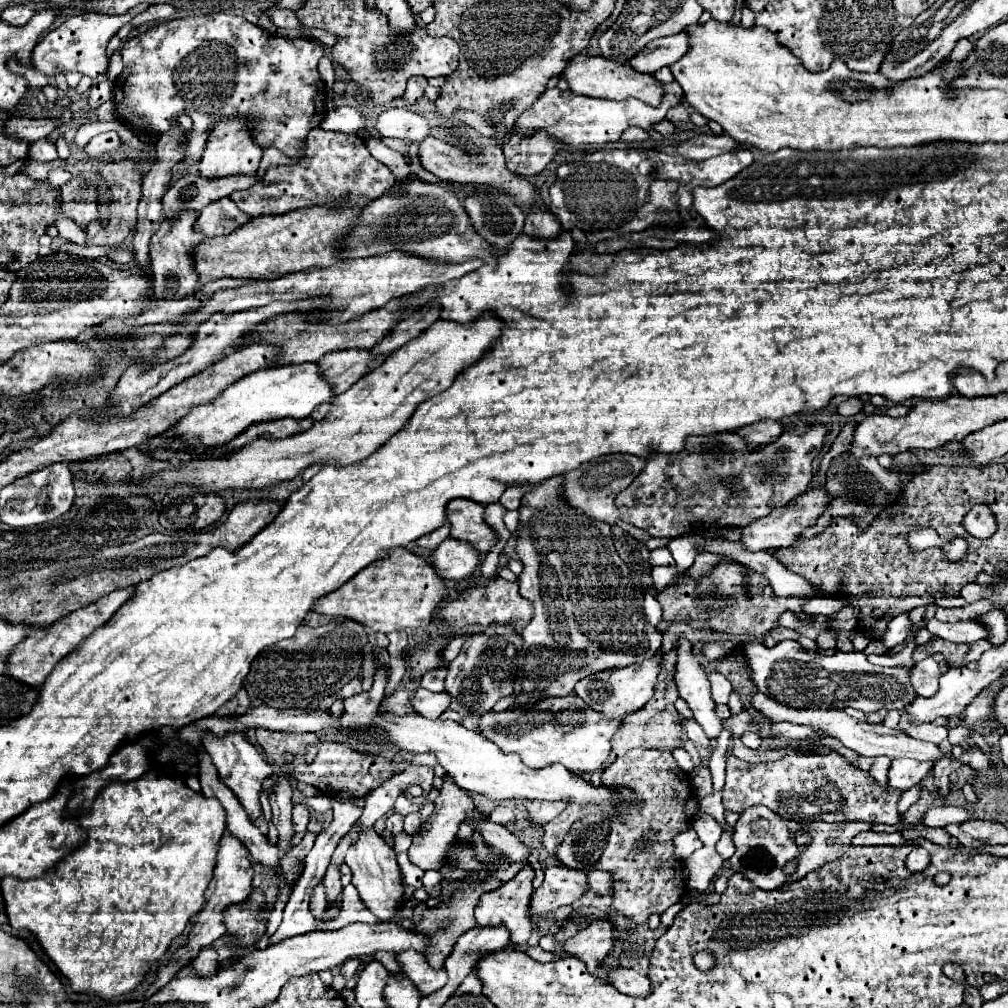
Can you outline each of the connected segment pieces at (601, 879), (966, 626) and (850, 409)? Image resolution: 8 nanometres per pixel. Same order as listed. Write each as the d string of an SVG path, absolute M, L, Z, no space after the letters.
M593 870L587 872L589 878L589 886L597 896L607 896L613 892L613 874L605 872L605 870Z
M929 620L927 624L929 632L943 638L943 640L949 640L949 642L955 642L955 644L969 644L969 642L977 642L981 638L989 638L989 630L983 622L979 620L967 620L967 622L955 622L955 624L943 624L939 620Z
M847 398L845 402L841 402L841 404L837 406L837 412L839 412L841 416L857 416L857 414L861 412L861 408L863 408L863 404L861 404L859 398Z

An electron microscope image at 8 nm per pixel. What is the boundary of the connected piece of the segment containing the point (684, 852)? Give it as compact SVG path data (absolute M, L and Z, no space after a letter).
M693 828L691 830L683 830L681 834L675 834L675 838L673 838L673 854L679 860L687 860L701 846L703 844L697 838L697 834L695 834Z

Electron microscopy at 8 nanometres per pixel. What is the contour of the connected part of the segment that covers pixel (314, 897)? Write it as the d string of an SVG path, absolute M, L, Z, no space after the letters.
M319 884L319 886L313 890L313 894L311 894L311 904L309 904L311 914L313 914L315 918L323 918L323 914L325 914L325 906L327 906L325 890L323 890L323 886Z

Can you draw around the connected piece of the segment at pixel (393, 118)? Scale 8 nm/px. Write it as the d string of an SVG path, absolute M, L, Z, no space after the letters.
M407 108L385 110L379 116L375 128L379 130L381 136L405 140L405 142L411 142L411 144L421 144L431 132L427 118L423 118L421 114L411 112Z

